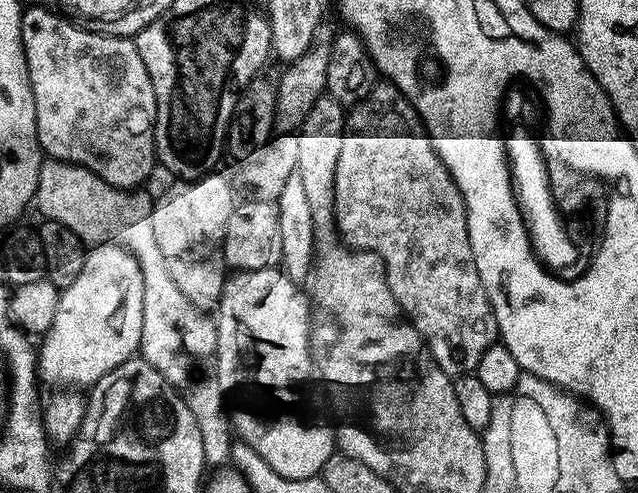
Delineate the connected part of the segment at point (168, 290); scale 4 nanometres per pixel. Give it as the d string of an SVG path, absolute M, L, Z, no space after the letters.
M45 158L40 164L34 207L44 214L43 218L47 221L58 221L58 225L66 225L66 229L70 229L70 233L77 235L86 245L116 243L130 251L142 269L142 303L156 303L168 309L172 349L188 349L188 373L196 375L192 381L194 389L190 385L190 393L210 393L212 397L208 413L200 413L198 433L202 433L205 464L209 468L220 469L229 462L232 454L234 428L226 410L226 403L218 403L218 395L225 395L220 383L214 383L212 379L202 379L204 373L210 371L210 355L216 355L216 324L211 314L198 310L183 295L182 289L174 285L174 277L170 277L170 269L166 269L162 249L158 249L158 240L154 237L153 202L153 196L148 196L144 189L133 193L128 189L111 187L106 181L102 181L102 177L76 163Z

